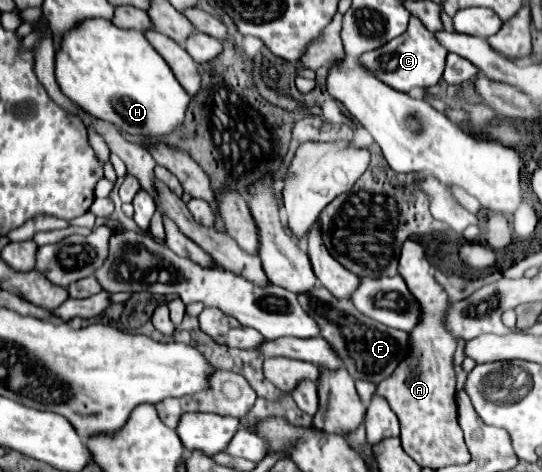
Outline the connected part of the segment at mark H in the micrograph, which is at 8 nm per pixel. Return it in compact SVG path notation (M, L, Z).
M106 19L84 23L80 31L72 31L72 35L64 35L62 39L62 47L56 55L56 81L68 99L74 99L86 113L116 125L122 133L156 141L184 127L190 97L174 77L168 63L154 51L140 31L124 31Z

